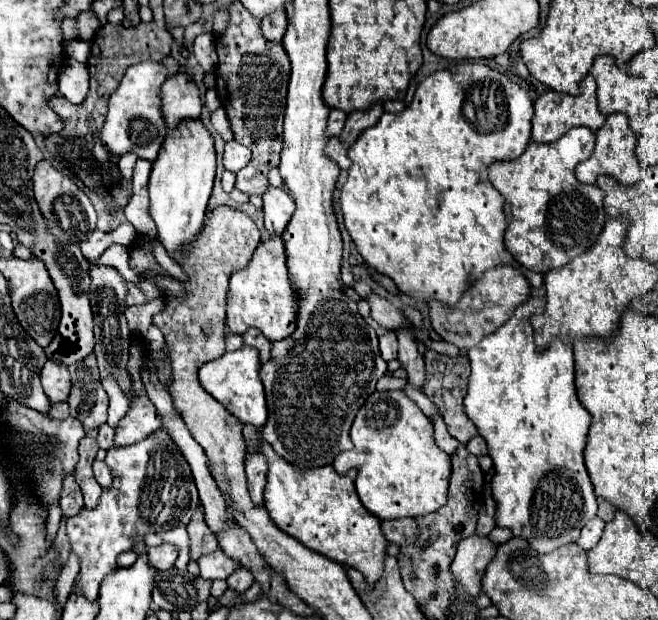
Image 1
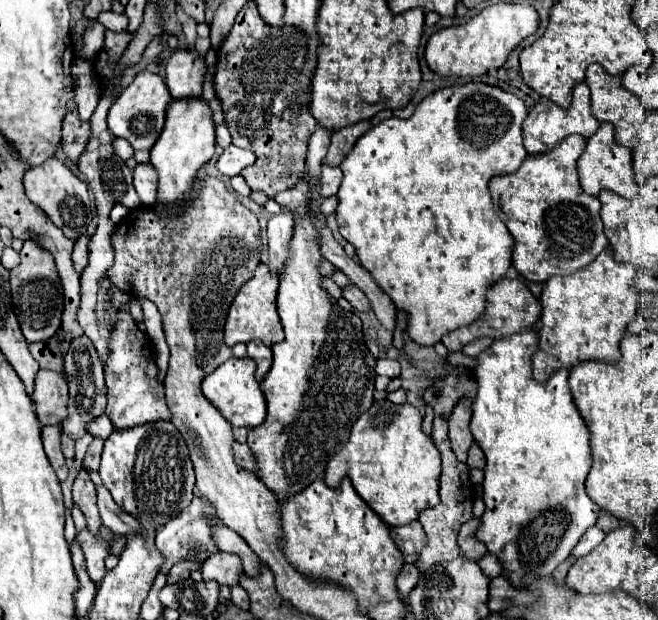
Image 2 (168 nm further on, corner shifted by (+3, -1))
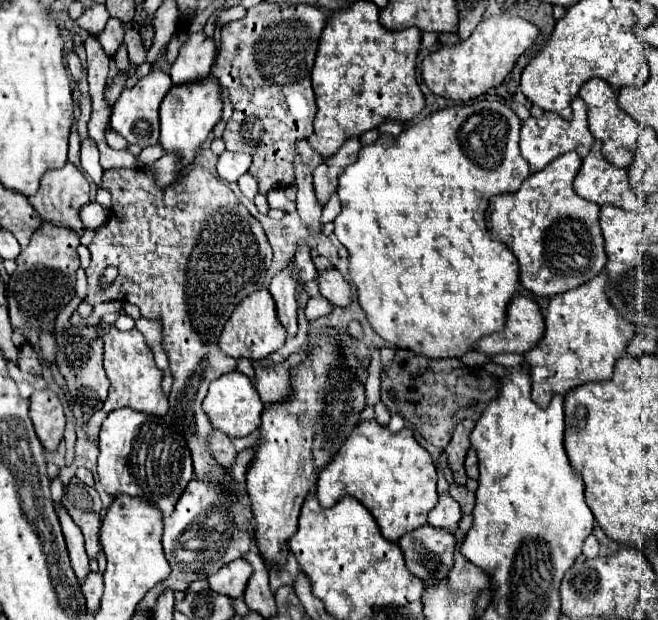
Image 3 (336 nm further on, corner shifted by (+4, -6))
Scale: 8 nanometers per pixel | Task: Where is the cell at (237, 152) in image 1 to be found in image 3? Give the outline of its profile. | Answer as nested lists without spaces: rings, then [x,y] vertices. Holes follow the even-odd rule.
[[[224,151],[218,157],[216,169],[218,169],[218,175],[224,181],[234,183],[234,181],[238,181],[238,177],[242,177],[248,171],[250,163],[252,163],[252,159],[246,153],[230,153],[230,151]]]

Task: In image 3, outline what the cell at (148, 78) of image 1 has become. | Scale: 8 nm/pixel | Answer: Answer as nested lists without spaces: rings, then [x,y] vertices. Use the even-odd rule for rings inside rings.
[[[152,69],[146,77],[142,77],[132,89],[124,89],[118,103],[112,107],[110,115],[110,127],[120,133],[130,145],[148,147],[158,143],[160,135],[160,119],[158,119],[158,107],[166,93],[172,89],[172,79],[168,73],[160,69]]]

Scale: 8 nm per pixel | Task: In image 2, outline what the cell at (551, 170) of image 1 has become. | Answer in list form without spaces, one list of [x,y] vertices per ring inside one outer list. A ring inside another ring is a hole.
[[[571,134],[563,140],[563,144],[555,146],[551,152],[527,156],[527,160],[521,164],[517,172],[507,176],[495,176],[489,182],[489,194],[495,200],[497,216],[515,238],[513,266],[529,282],[543,284],[555,274],[561,274],[561,276],[573,274],[575,270],[589,266],[609,246],[609,240],[603,234],[603,222],[599,218],[601,202],[595,196],[585,194],[583,188],[579,186],[575,164],[583,154],[583,150],[585,150],[585,138]]]

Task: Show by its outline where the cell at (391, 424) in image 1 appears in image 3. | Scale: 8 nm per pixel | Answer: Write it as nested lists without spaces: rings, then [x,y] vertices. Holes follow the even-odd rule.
[[[376,419],[362,421],[342,445],[342,451],[318,477],[316,497],[322,507],[332,507],[344,493],[356,497],[376,519],[388,541],[426,525],[428,511],[438,503],[436,467],[430,453],[416,441],[412,429],[392,433]]]

